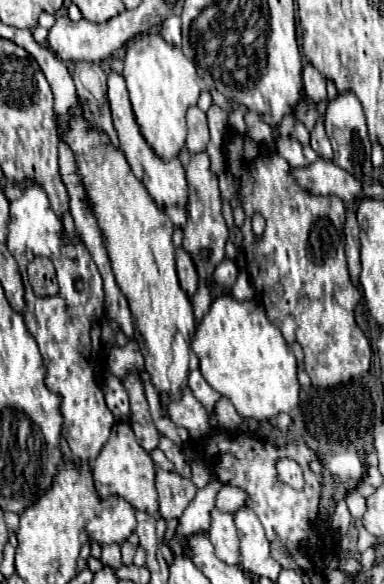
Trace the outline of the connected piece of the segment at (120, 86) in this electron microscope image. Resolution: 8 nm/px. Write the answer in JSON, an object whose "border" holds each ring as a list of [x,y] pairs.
{"border":[[[114,71],[108,73],[108,103],[110,103],[110,111],[112,111],[114,129],[116,129],[118,139],[120,139],[120,149],[124,151],[124,155],[128,157],[128,163],[132,165],[132,173],[144,183],[144,187],[148,189],[150,197],[156,201],[158,207],[186,207],[186,201],[188,201],[188,181],[186,181],[182,163],[178,159],[162,161],[148,147],[148,143],[144,141],[144,137],[140,135],[140,129],[136,125],[124,77],[120,73],[114,73]]]}

